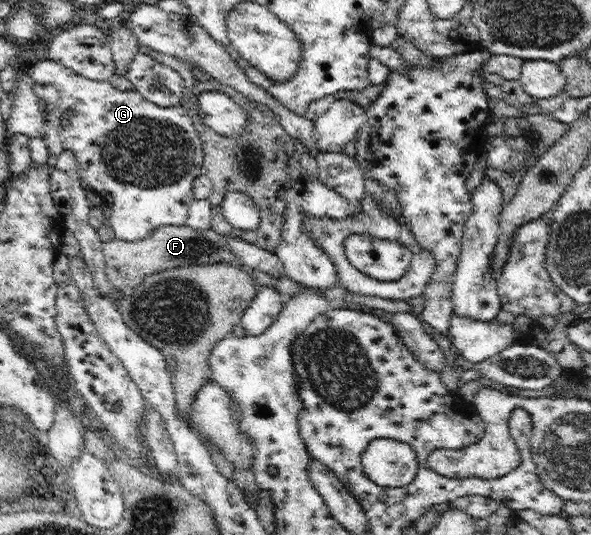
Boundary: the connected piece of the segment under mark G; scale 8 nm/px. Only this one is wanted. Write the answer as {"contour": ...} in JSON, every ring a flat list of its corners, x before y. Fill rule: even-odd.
{"contour":[[141,45,139,47,139,52,145,52,149,54,149,56,153,56,153,59,161,62,162,64,175,69,175,71,179,72,181,78,184,80,186,89,181,101,180,105,176,107,163,108,157,106,155,103,149,102,147,99,144,99,136,90,131,91,120,91,119,89,115,89,113,85,109,81,94,81,84,77,83,75,75,74,71,69,64,67,63,64,52,60,49,57,45,57,44,60,39,59,38,62,32,65,27,65,26,69,29,71,31,77,33,77,33,90,35,94,41,100,41,103,44,103,43,113,45,120,45,128,46,128,46,138,45,142,47,143,49,153,51,155,57,155,62,149,70,149,75,153,75,157,77,158,79,169,78,172,82,179,84,179,91,187,91,189,96,193,99,197,103,199,103,202,111,207,111,218,108,224,115,231,116,237,122,239,127,242,135,242,139,241,139,239,145,239,153,229,157,229,157,227,161,227,161,225,183,225,186,223,188,219,188,210,190,209,190,205,194,200,193,193,193,184,195,178,203,173,203,160,204,153,202,150,202,142,197,134,197,131,192,124,191,116,189,115,189,107,187,107,187,101,193,97,198,91,193,91,195,87,199,87,200,85,197,82,197,79,193,77,192,71,190,71,189,66,183,62,183,60,175,57,174,55,167,55,159,53,154,49,150,49,145,45],[65,113,68,113,71,116,69,119,69,123,62,123,60,121,61,116]]}

